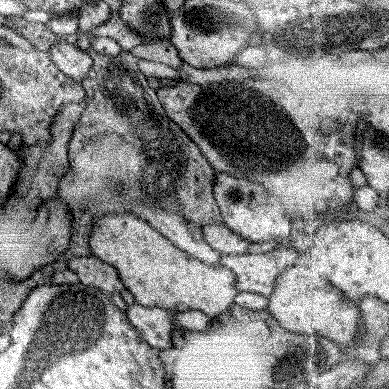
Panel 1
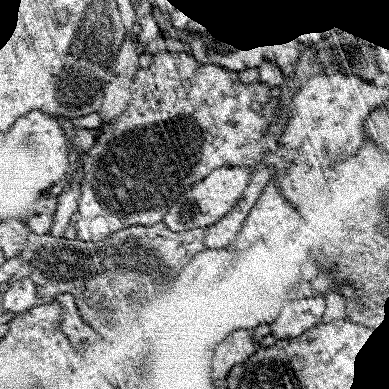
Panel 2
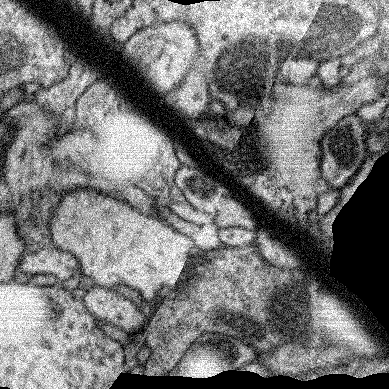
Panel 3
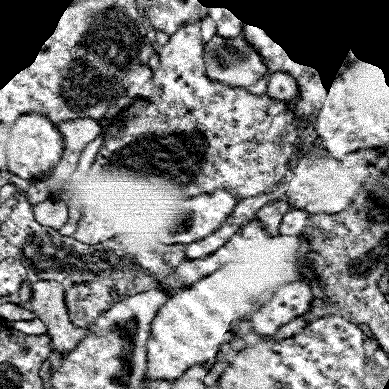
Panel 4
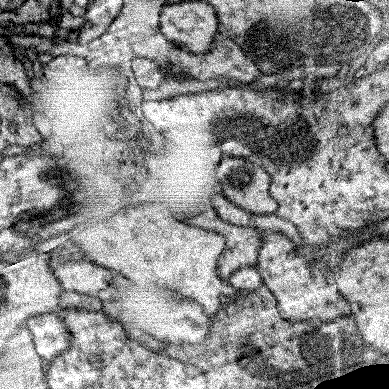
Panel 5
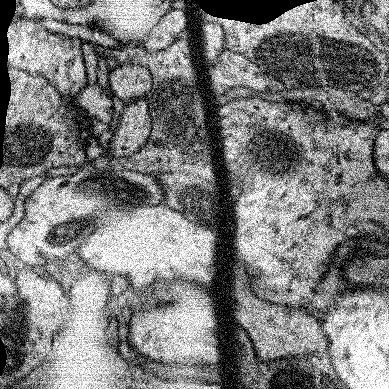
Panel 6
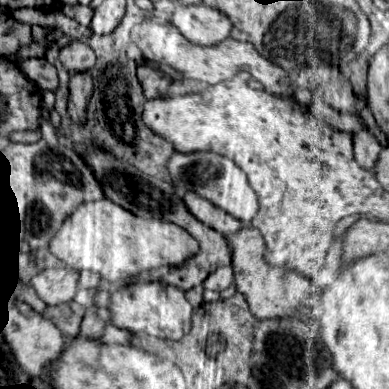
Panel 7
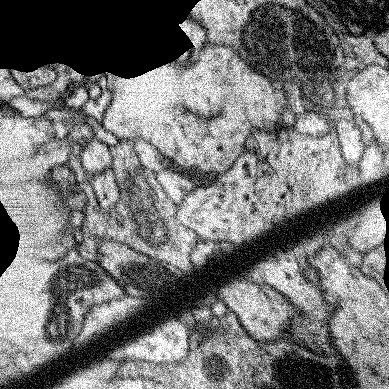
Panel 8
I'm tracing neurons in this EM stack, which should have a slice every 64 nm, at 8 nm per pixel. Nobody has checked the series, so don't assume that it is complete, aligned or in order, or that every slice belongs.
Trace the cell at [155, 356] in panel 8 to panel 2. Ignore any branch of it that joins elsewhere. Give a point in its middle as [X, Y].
[296, 317]

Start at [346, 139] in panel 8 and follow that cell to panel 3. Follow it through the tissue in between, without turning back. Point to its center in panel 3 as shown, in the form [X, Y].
[342, 160]

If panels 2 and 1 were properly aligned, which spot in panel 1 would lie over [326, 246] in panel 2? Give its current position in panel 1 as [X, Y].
[225, 324]

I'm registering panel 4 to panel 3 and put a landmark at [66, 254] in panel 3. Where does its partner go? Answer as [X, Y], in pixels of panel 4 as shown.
[189, 366]

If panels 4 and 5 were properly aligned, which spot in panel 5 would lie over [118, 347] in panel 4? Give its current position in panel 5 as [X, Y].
[64, 201]

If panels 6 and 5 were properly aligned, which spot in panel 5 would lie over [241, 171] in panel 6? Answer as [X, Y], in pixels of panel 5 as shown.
[259, 156]

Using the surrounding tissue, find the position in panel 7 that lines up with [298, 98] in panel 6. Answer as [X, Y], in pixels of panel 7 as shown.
[287, 87]

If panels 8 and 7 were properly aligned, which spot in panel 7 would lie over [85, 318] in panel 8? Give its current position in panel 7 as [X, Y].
[58, 218]

